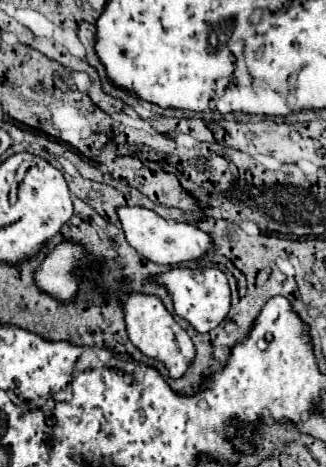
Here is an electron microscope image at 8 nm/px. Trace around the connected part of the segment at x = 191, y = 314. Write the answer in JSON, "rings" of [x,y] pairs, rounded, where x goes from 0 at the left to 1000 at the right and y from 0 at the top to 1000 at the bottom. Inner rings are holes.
{"rings":[[[528,574],[515,582],[479,587],[466,591],[497,617],[509,617],[509,625],[521,630],[534,660],[546,668],[552,681],[564,681],[571,690],[610,713],[644,711],[650,702],[669,698],[669,690],[681,690],[699,672],[699,655],[706,655],[706,621],[699,621],[699,600],[693,587],[669,574]]]}

